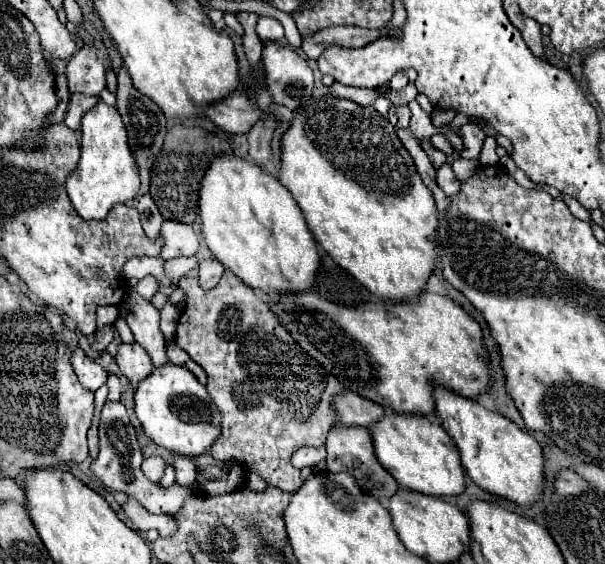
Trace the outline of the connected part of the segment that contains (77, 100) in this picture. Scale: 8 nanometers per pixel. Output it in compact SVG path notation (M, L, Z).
M71 94L71 102L69 102L69 110L65 116L65 126L69 126L71 130L79 130L79 122L81 116L91 110L101 98L99 96L85 96L85 94Z

